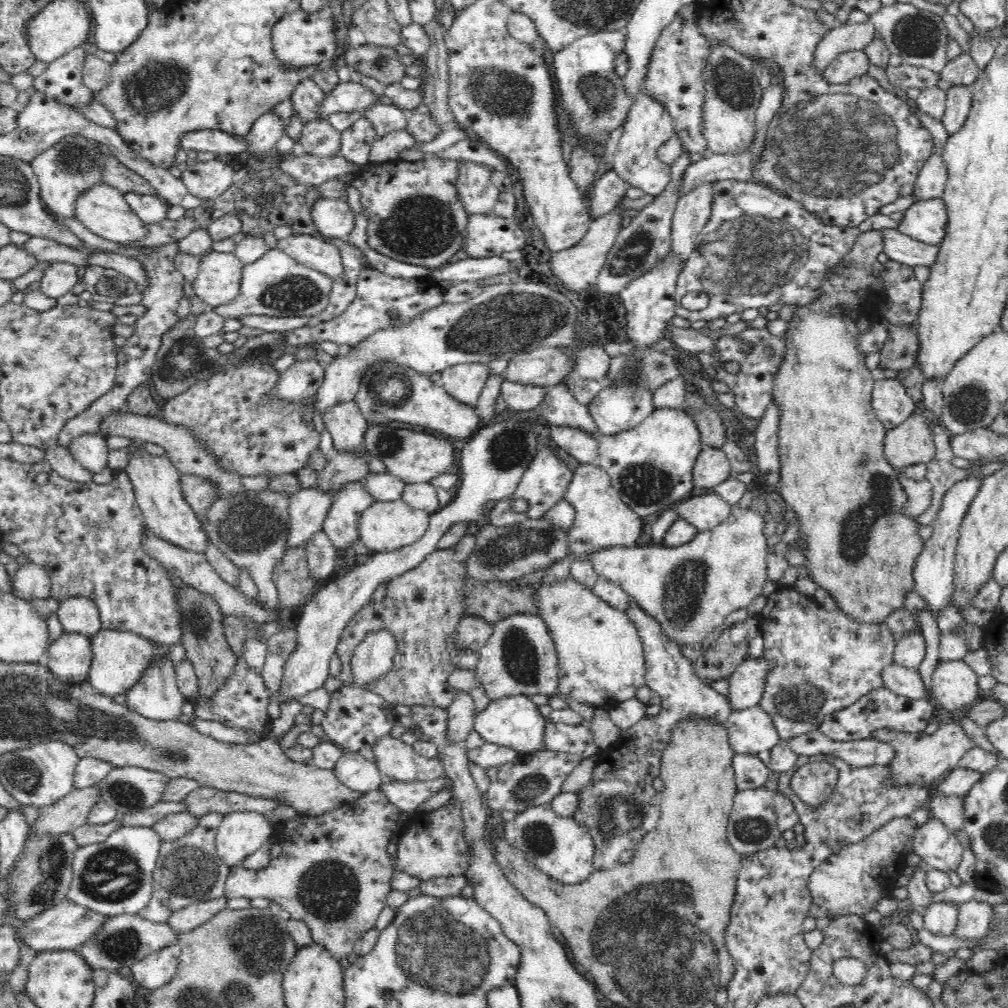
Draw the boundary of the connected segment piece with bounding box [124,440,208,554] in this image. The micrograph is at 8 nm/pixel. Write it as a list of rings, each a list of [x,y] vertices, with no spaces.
[[[135,441],[128,447],[129,450],[133,450],[133,454],[124,471],[128,473],[128,477],[134,485],[134,494],[147,528],[158,538],[166,539],[166,542],[170,542],[174,546],[200,554],[206,552],[208,539],[200,519],[184,498],[180,486],[180,471],[166,455],[160,457],[150,455],[146,451],[142,451],[142,446],[145,445],[143,441]]]

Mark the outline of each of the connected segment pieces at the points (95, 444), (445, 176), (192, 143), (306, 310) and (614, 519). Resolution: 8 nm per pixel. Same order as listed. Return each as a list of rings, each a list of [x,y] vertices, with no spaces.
[[[100,432],[82,434],[72,440],[68,448],[72,457],[93,475],[100,474],[109,464],[109,450]]]
[[[425,155],[414,163],[396,158],[360,166],[351,186],[360,192],[368,216],[369,248],[400,262],[431,269],[448,263],[462,249],[469,221],[469,216],[451,215],[450,206],[458,199],[458,174],[458,160],[434,155]]]
[[[201,130],[182,135],[179,148],[197,152],[213,152],[216,155],[241,154],[247,152],[245,138],[227,135],[220,130]]]
[[[268,250],[256,262],[242,266],[240,294],[231,304],[220,306],[215,310],[225,319],[236,319],[240,316],[262,315],[276,317],[312,317],[320,315],[329,304],[333,280],[314,268],[304,266],[286,255],[282,250]]]
[[[598,463],[581,464],[573,472],[564,500],[576,509],[574,524],[568,532],[568,554],[564,562],[574,562],[576,554],[589,554],[612,546],[636,546],[642,538],[642,517],[638,516],[611,485],[610,475]]]

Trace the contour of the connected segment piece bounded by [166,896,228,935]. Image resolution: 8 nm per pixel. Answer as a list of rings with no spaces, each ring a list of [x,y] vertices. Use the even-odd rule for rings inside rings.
[[[220,896],[208,902],[198,902],[180,908],[172,913],[168,918],[168,924],[178,935],[181,933],[191,932],[209,922],[210,918],[214,918],[218,912],[222,912],[228,906],[226,896]]]

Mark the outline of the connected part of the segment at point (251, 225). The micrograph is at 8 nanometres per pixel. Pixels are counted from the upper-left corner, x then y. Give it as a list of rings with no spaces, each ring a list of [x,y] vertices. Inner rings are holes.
[[[250,168],[250,172],[248,172],[248,174],[244,172],[239,178],[235,178],[233,184],[230,188],[228,188],[228,191],[224,192],[224,194],[222,194],[219,198],[208,200],[203,205],[200,205],[194,209],[186,210],[186,214],[178,220],[169,220],[166,218],[157,224],[148,224],[147,232],[149,232],[149,234],[146,236],[145,240],[124,246],[132,246],[133,248],[157,248],[158,246],[178,242],[181,239],[186,238],[186,236],[189,236],[194,230],[206,229],[210,223],[219,220],[225,215],[238,216],[240,221],[242,221],[241,231],[245,235],[252,235],[254,238],[264,239],[264,236],[266,236],[268,232],[274,233],[274,230],[276,230],[278,226],[292,227],[294,235],[298,234],[321,237],[322,235],[319,233],[318,228],[314,224],[314,220],[312,219],[312,210],[314,209],[314,206],[322,200],[322,194],[317,192],[316,186],[305,186],[304,184],[299,184],[292,176],[289,176],[282,170],[268,168],[257,172],[256,170]]]

